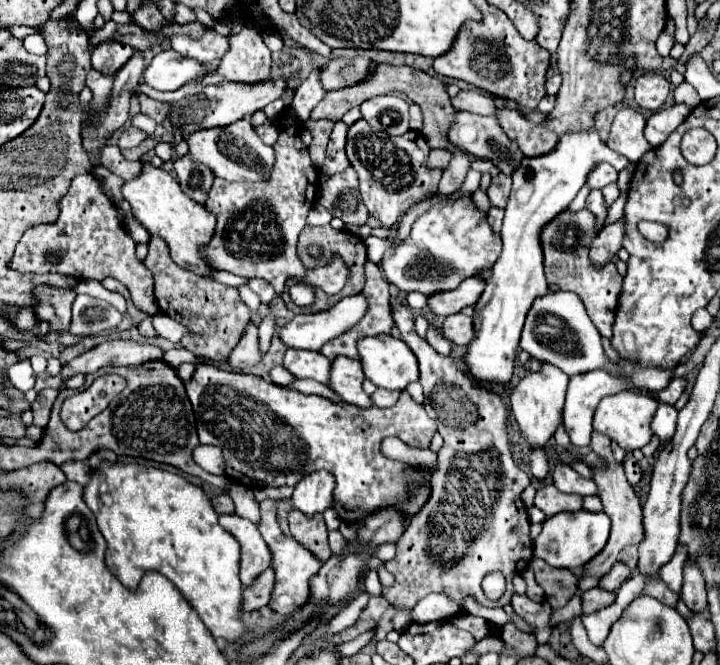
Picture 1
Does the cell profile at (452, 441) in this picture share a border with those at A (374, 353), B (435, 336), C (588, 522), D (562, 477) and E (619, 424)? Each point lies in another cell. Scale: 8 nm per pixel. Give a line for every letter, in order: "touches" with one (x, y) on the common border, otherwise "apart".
A: touches (414, 355)
B: touches (434, 348)
C: touches (532, 548)
D: apart
E: apart

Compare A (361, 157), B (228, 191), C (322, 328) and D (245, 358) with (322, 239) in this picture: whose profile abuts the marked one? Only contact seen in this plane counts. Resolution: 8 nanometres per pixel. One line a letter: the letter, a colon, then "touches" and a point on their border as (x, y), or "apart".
A: apart
B: touches (297, 253)
C: touches (330, 308)
D: apart

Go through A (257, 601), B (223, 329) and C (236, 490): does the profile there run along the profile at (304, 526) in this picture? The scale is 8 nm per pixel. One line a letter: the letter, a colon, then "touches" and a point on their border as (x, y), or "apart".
A: apart
B: apart
C: apart

